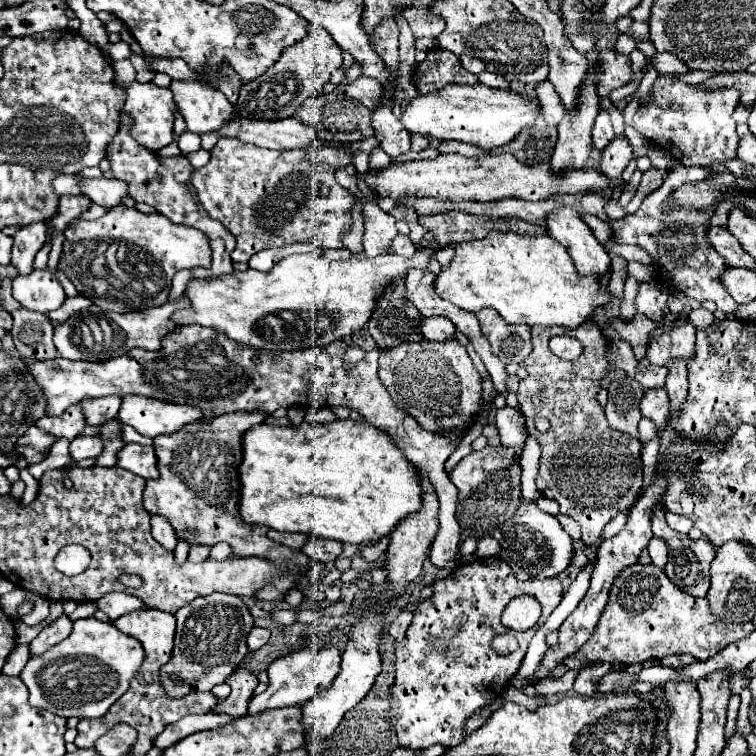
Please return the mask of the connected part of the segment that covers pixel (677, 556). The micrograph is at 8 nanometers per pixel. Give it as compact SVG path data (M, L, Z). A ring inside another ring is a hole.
M658 508L654 512L654 516L652 516L652 532L654 532L654 536L662 538L668 544L668 564L666 564L664 572L686 594L692 594L696 598L704 598L708 588L710 588L710 562L714 558L714 546L708 544L708 540L704 540L704 538L690 540L688 536L668 528L668 524L664 520L664 512L666 512L666 508Z

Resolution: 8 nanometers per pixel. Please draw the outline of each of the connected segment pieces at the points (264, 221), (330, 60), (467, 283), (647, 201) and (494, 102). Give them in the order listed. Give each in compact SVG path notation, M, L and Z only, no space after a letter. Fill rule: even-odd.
M220 138L218 144L210 150L210 162L202 166L200 170L192 172L192 186L196 188L198 200L206 208L206 212L224 224L228 232L236 238L236 248L230 254L234 262L248 262L252 254L274 248L274 246L286 246L294 242L314 242L320 240L320 246L324 248L336 248L340 246L340 240L344 238L344 232L350 230L352 218L350 218L350 208L354 204L354 196L344 190L338 180L336 180L336 170L354 164L352 154L342 148L340 144L324 144L324 146L314 146L312 148L300 148L300 150L268 150L260 148L254 144L244 144L236 138ZM332 220L342 220L344 228L342 232L336 232L338 236L328 236L326 226Z
M308 24L308 36L288 46L280 60L268 68L262 76L252 80L240 90L236 112L252 120L282 120L294 116L296 108L308 98L322 92L322 86L330 80L332 70L342 66L342 50L332 36L318 24Z
M490 232L484 240L472 240L456 244L454 258L448 268L442 268L434 282L436 292L442 300L456 304L468 312L478 312L484 306L494 308L506 324L528 324L528 326L564 326L578 328L586 318L594 316L596 308L604 308L612 302L610 292L602 292L598 276L580 276L568 256L566 248L546 236L526 236L514 232Z
M678 164L668 172L664 184L644 198L640 210L636 214L624 216L622 220L614 220L614 222L608 220L608 216L604 214L602 194L584 194L580 198L580 204L582 204L584 212L598 216L600 220L604 220L612 226L614 242L642 246L656 260L656 264L660 268L660 276L664 280L664 286L674 288L698 302L710 300L718 306L718 310L722 310L726 314L734 314L738 304L732 300L732 296L728 296L726 288L720 284L720 276L724 274L724 270L728 266L716 252L712 252L712 246L706 240L708 222L712 218L712 212L696 212L696 210L686 212L682 208L666 208L668 196L676 188L680 188L682 184L688 184L688 182L706 180L710 176L714 176L710 172L710 168L686 168L686 166Z
M448 84L436 92L420 94L410 100L400 120L410 134L424 134L436 140L458 140L490 150L512 142L524 126L536 120L538 114L540 106L536 100L528 100L512 90L494 90L484 84Z

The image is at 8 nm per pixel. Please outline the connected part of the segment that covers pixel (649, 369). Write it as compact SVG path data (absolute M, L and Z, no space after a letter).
M640 364L636 370L636 380L644 386L644 388L654 388L654 386L664 386L664 378L666 378L668 370L654 366L654 364Z

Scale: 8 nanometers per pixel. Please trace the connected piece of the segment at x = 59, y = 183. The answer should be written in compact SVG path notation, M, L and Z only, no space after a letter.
M64 174L64 176L56 176L56 178L52 180L52 184L54 184L54 192L56 192L58 196L80 194L80 186L78 186L78 178L76 178L76 174L72 174L72 176L68 176L68 174Z

